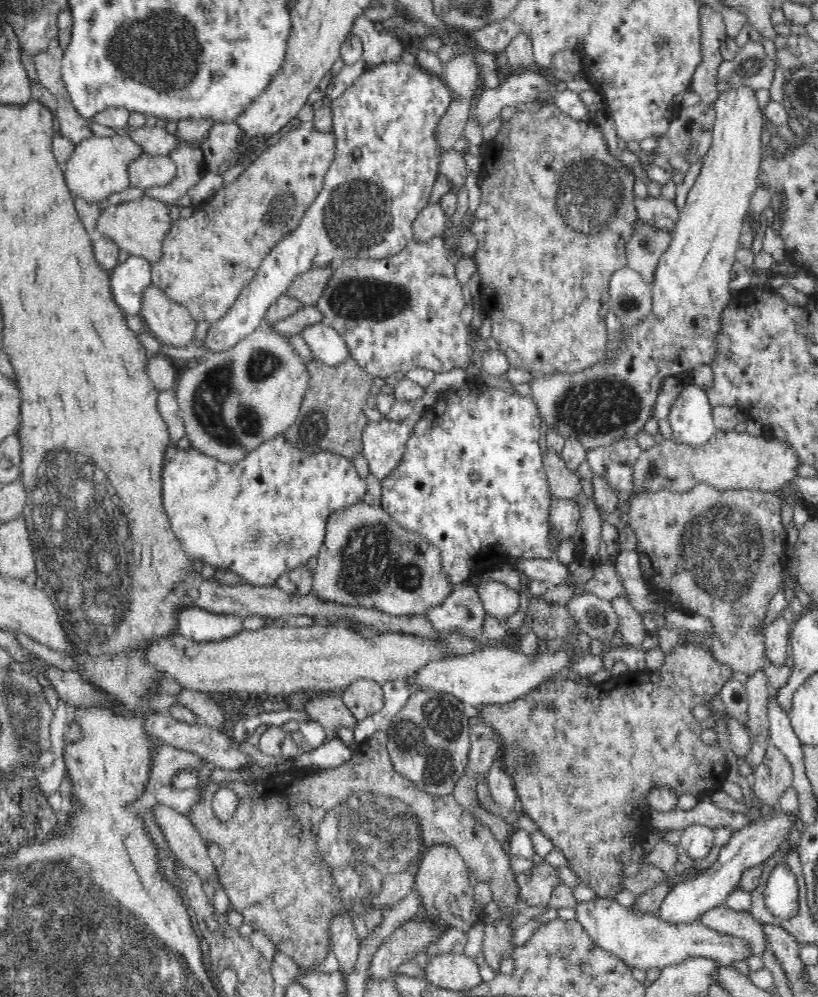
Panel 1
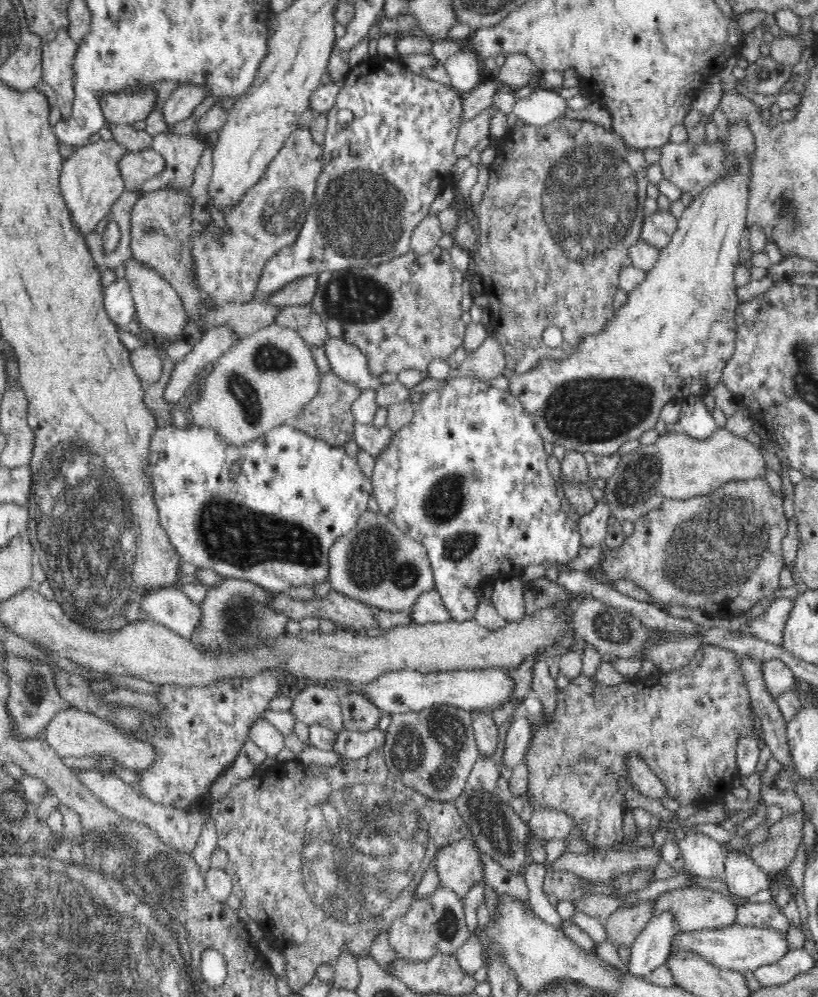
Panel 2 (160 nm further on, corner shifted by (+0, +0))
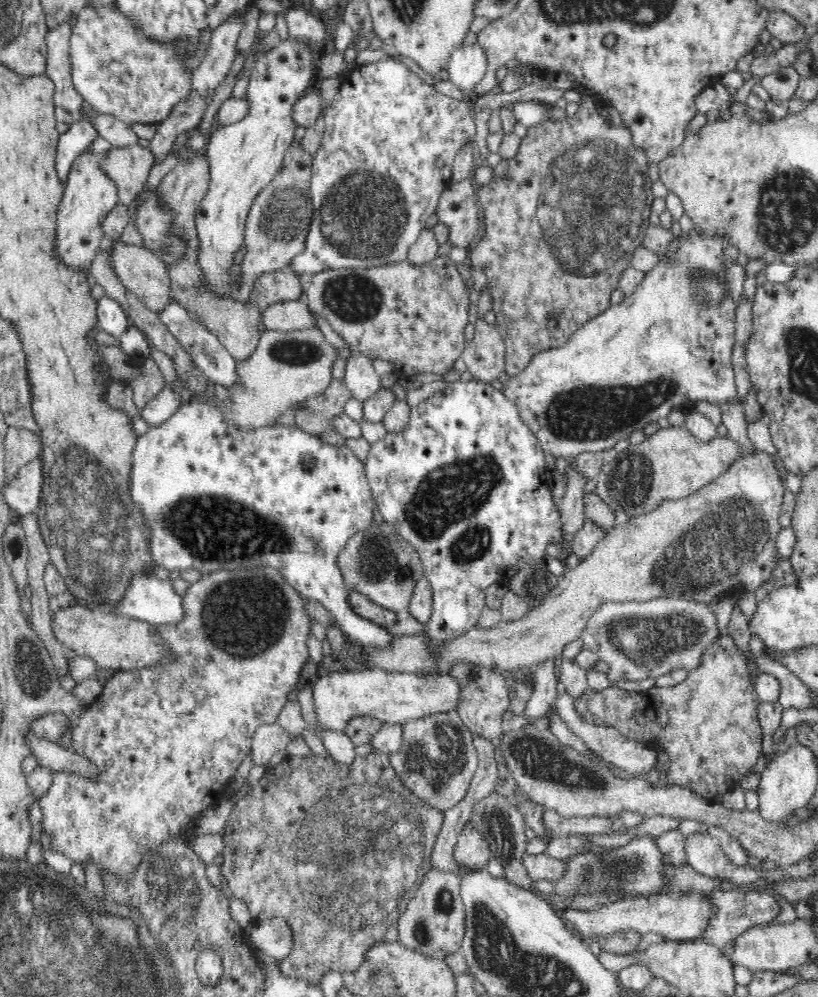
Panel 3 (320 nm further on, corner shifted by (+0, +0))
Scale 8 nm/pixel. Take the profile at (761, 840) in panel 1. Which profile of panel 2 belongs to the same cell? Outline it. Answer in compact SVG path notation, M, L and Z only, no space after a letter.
M668 912L652 917L630 947L631 954L626 962L627 972L647 980L656 968L665 964L675 933L674 919Z

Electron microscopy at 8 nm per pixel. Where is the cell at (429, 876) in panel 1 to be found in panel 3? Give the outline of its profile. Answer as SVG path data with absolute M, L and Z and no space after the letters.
M470 822L458 836L453 856L459 868L485 868L492 857L490 845Z

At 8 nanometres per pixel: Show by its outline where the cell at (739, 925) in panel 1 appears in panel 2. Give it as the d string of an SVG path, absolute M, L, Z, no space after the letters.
M691 886L664 892L651 902L650 919L662 916L664 912L668 912L674 919L675 934L679 935L690 931L733 926L734 922L736 922L737 906L734 905L732 900L728 900L718 892L704 887Z

